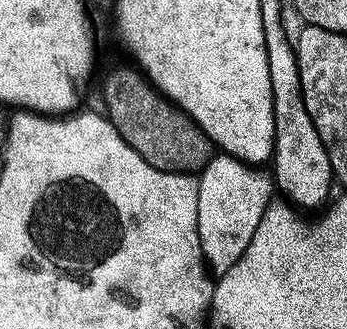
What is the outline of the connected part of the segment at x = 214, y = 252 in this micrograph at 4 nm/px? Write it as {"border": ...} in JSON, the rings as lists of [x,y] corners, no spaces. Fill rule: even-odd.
{"border":[[[224,153],[210,162],[199,176],[199,238],[202,239],[205,262],[217,276],[227,274],[234,267],[234,263],[238,263],[239,259],[244,257],[250,243],[253,242],[259,224],[262,223],[262,217],[275,198],[275,180],[264,172],[266,171],[247,165]]]}

